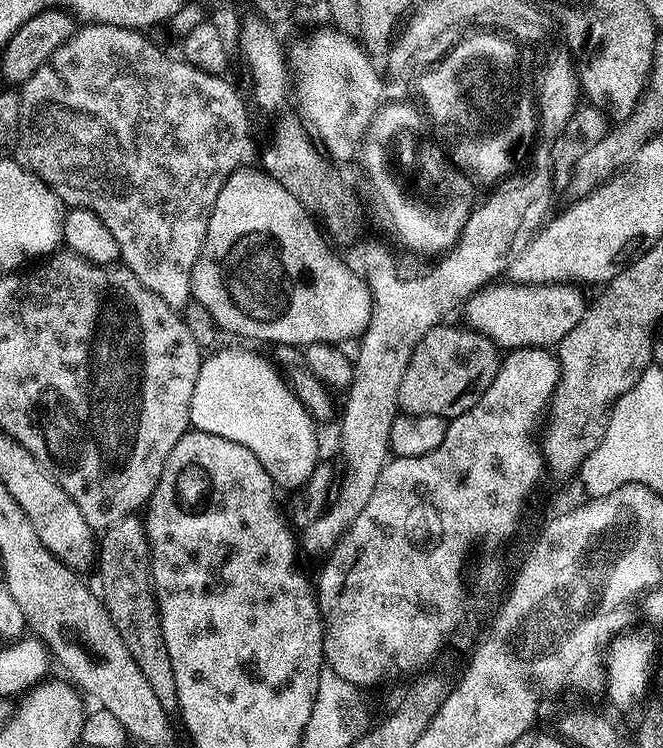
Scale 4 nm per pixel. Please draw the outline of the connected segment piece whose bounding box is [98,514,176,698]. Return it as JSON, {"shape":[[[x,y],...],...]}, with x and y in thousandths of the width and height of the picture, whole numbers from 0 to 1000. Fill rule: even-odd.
{"shape":[[[205,687],[192,690],[172,698],[172,703],[155,707],[152,717],[157,718],[148,722],[148,795],[155,810],[166,821],[178,848],[184,848],[184,858],[190,858],[190,869],[196,869],[208,896],[214,896],[220,912],[226,912],[232,928],[243,933],[264,932],[262,896],[256,890],[256,874],[244,848],[235,786],[229,782],[229,729],[223,723],[219,697]]]}

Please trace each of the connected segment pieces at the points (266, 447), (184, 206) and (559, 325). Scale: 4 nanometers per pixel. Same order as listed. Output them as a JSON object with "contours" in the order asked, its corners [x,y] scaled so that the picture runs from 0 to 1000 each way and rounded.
{"contours":[[[[335,465],[306,477],[293,532],[287,532],[288,571],[371,596],[395,618],[418,654],[456,651],[480,619],[478,568],[403,480],[368,465]]],[[[128,31],[50,102],[36,108],[30,127],[35,146],[30,148],[27,203],[36,207],[36,223],[45,226],[57,238],[63,238],[63,243],[69,243],[75,254],[81,254],[92,273],[103,278],[128,278],[148,286],[148,291],[160,297],[166,313],[172,313],[172,324],[178,324],[186,357],[195,358],[208,372],[208,377],[214,377],[214,382],[238,393],[238,398],[244,398],[250,409],[278,414],[290,401],[290,362],[302,344],[314,298],[329,270],[329,259],[335,259],[341,243],[363,222],[382,218],[380,207],[386,203],[386,193],[380,189],[380,166],[374,162],[374,144],[344,104],[318,102],[291,90],[276,78],[264,80],[262,76],[252,75],[238,60],[217,53],[217,48],[216,41],[179,37],[170,32]]],[[[748,377],[741,382],[724,386],[716,396],[712,396],[703,402],[703,413],[706,412],[704,432],[718,443],[727,445],[730,449],[738,449],[748,459],[748,464],[756,468],[771,468],[775,465],[825,465],[831,467],[834,463],[843,461],[848,452],[854,452],[854,447],[860,447],[860,441],[866,441],[866,436],[872,436],[872,430],[878,425],[881,413],[884,410],[884,400],[875,390],[867,390],[867,384],[854,380],[780,380],[777,377],[765,377],[766,380],[754,380],[760,377]]]]}

